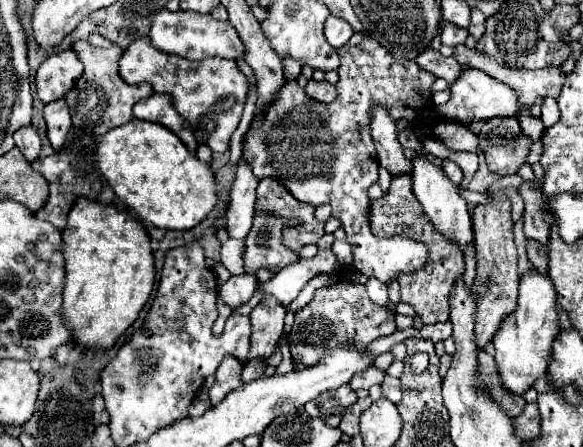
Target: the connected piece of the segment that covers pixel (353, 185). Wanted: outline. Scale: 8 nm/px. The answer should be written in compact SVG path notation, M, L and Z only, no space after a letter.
M353 34L351 40L337 50L341 58L341 66L337 72L339 80L336 84L337 99L331 104L319 104L317 100L311 100L307 92L297 84L297 80L285 80L281 90L275 94L273 102L259 114L253 122L249 132L243 140L243 160L251 166L255 178L277 178L299 202L307 202L313 206L319 204L331 204L333 206L333 218L341 220L341 228L347 232L347 242L353 250L353 266L365 274L367 278L377 278L383 284L389 284L397 280L403 274L413 274L421 270L427 262L427 246L421 242L415 242L407 236L394 236L390 238L375 238L371 234L367 210L369 210L369 196L367 190L371 184L378 181L379 162L376 151L373 150L373 140L369 134L369 110L375 104L383 104L389 108L389 114L393 120L405 118L411 120L413 126L427 130L433 134L433 130L445 130L445 138L441 142L451 150L467 150L477 152L479 138L465 126L451 122L449 126L443 126L441 120L435 118L433 124L433 102L429 86L435 82L433 74L425 74L413 60L397 60L389 50L385 50L379 42L369 38L367 34Z

